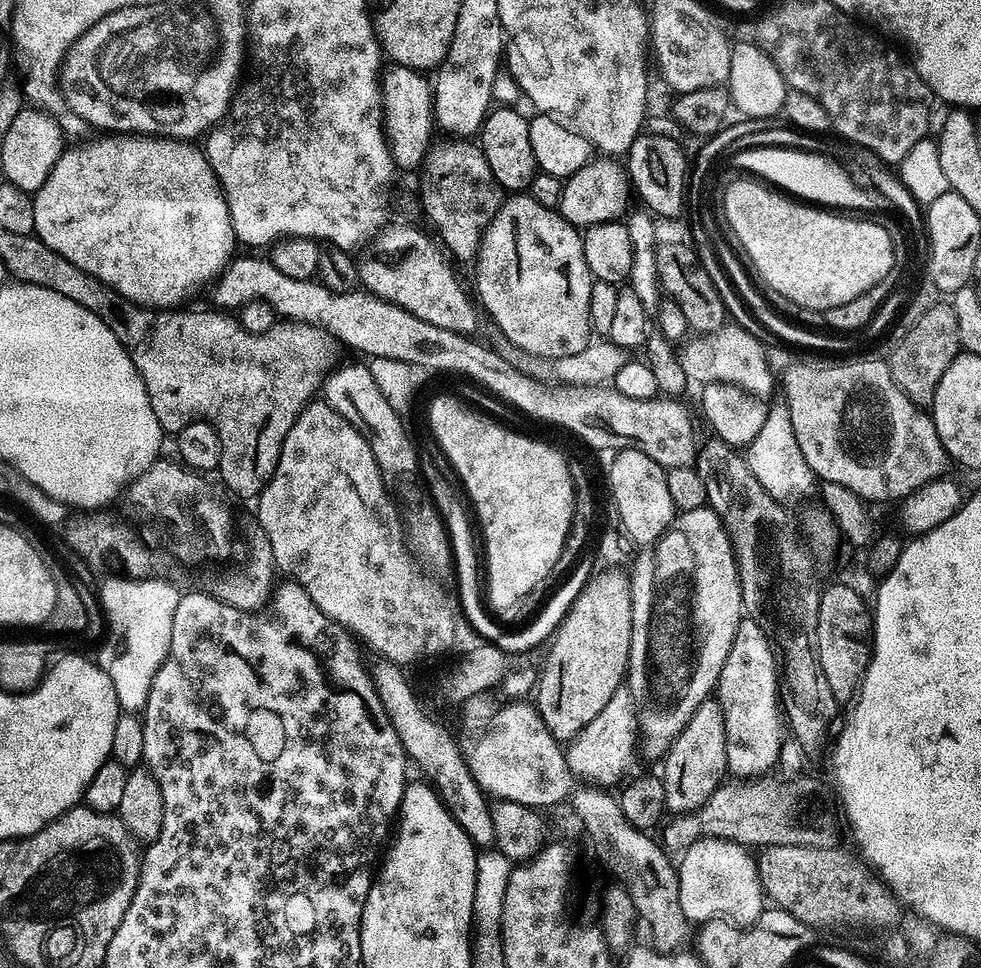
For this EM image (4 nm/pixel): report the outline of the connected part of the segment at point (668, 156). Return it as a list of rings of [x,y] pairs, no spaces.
[[[641,134],[637,136],[634,143],[632,143],[632,145],[630,146],[630,150],[626,154],[626,161],[627,160],[628,160],[628,166],[626,164],[627,179],[630,181],[631,187],[634,189],[634,192],[635,192],[634,187],[636,187],[636,192],[638,195],[640,195],[641,202],[645,204],[645,205],[644,204],[641,204],[641,205],[643,205],[643,207],[647,209],[647,211],[651,213],[653,217],[661,218],[660,216],[676,216],[679,214],[680,211],[682,211],[682,213],[685,211],[685,208],[686,208],[686,178],[684,180],[684,175],[686,174],[687,176],[689,175],[690,160],[689,160],[689,157],[688,157],[688,160],[686,157],[684,157],[683,150],[680,149],[679,146],[676,145],[675,142],[672,141],[670,137],[668,136],[647,136],[647,134]]]

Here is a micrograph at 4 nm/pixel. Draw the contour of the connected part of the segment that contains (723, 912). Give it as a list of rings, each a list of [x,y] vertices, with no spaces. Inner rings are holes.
[[[720,838],[696,841],[679,859],[680,907],[693,924],[728,919],[736,927],[750,928],[760,920],[766,897],[758,878],[757,861],[745,847]]]

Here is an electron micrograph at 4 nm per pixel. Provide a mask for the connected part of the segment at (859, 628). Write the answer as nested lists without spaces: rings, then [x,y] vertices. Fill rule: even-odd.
[[[837,582],[831,584],[820,593],[818,662],[821,663],[822,673],[826,674],[836,699],[844,702],[853,695],[854,689],[863,677],[864,669],[868,666],[868,661],[872,659],[872,613],[869,601],[854,594],[850,586]]]

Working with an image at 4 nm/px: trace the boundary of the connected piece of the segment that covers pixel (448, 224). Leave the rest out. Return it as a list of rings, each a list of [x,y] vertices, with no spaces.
[[[437,143],[422,165],[420,204],[429,222],[436,227],[435,235],[447,255],[456,262],[472,262],[480,252],[486,230],[506,199],[506,192],[494,178],[479,143],[448,143],[452,144]]]

